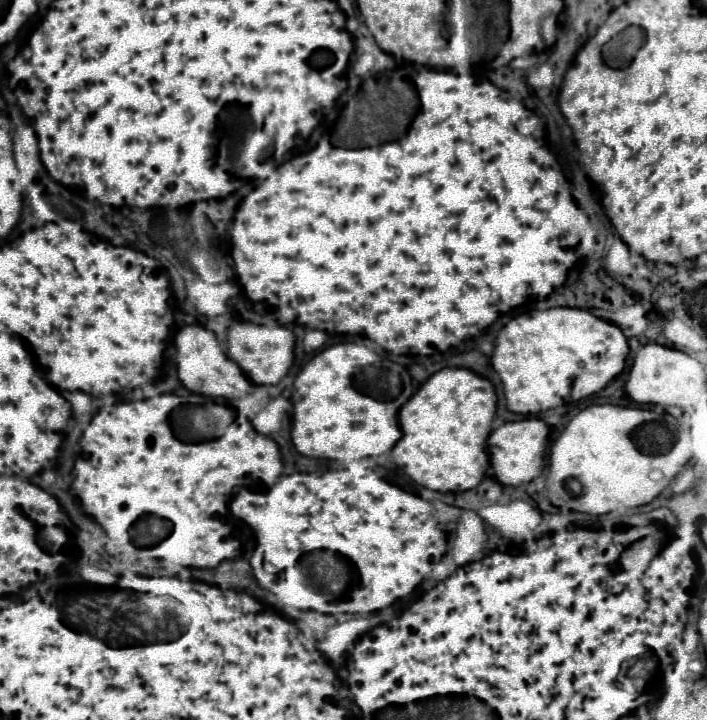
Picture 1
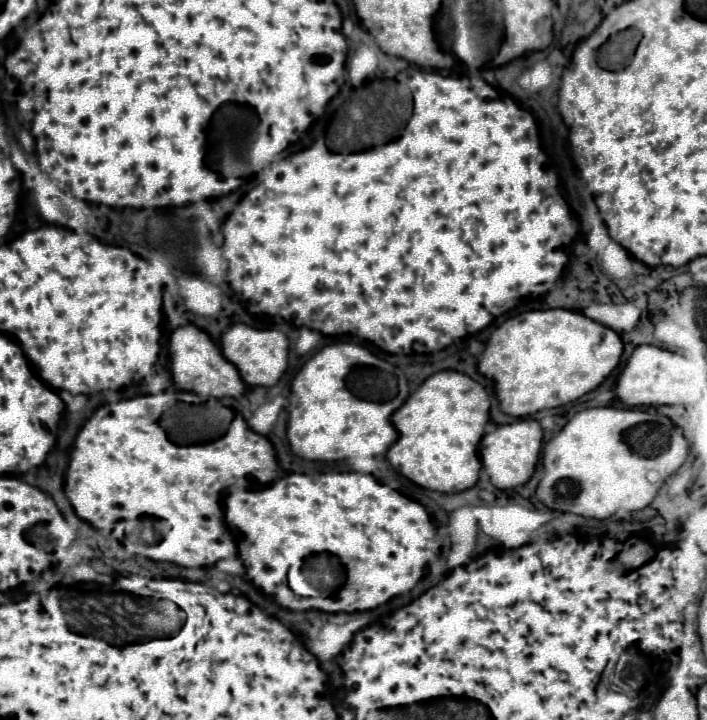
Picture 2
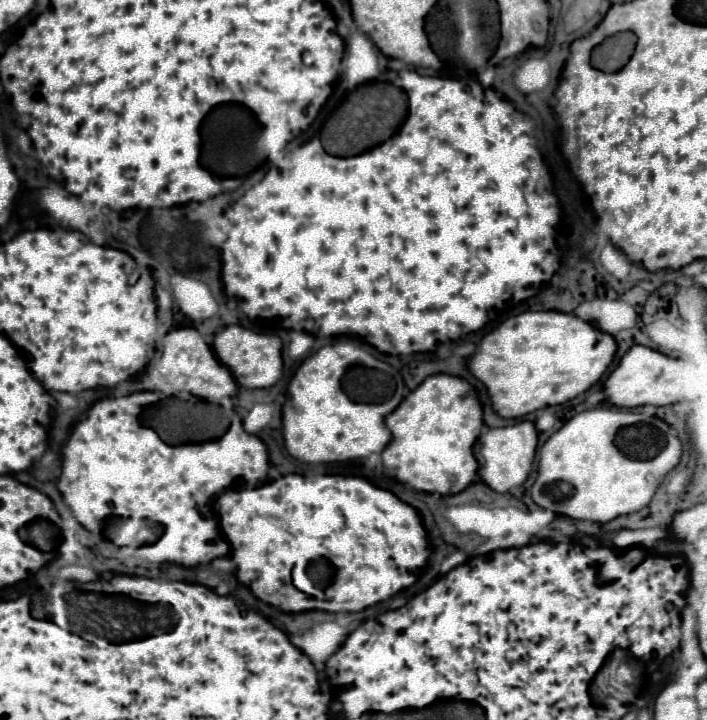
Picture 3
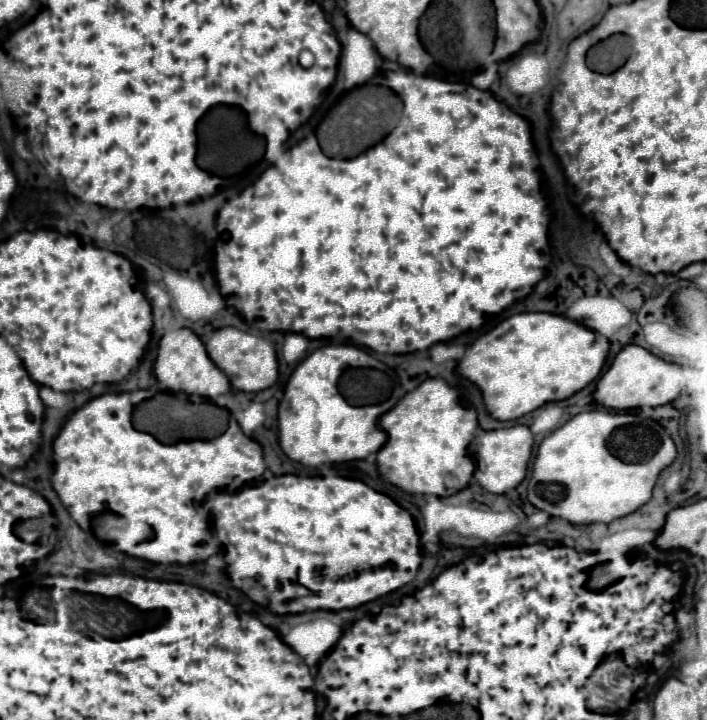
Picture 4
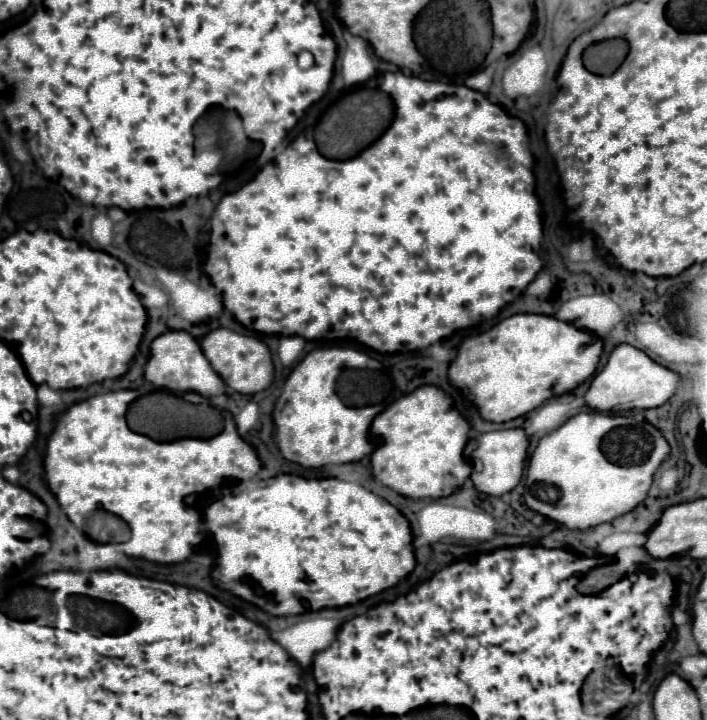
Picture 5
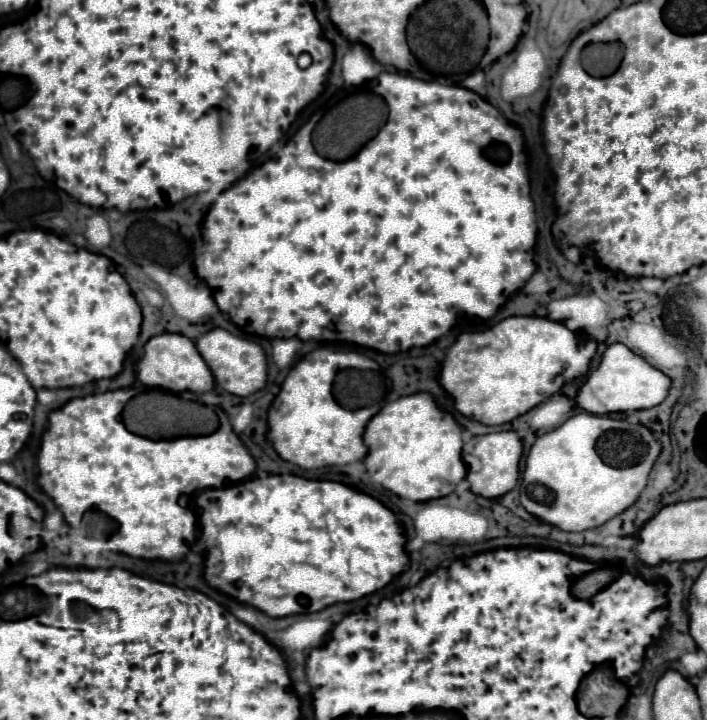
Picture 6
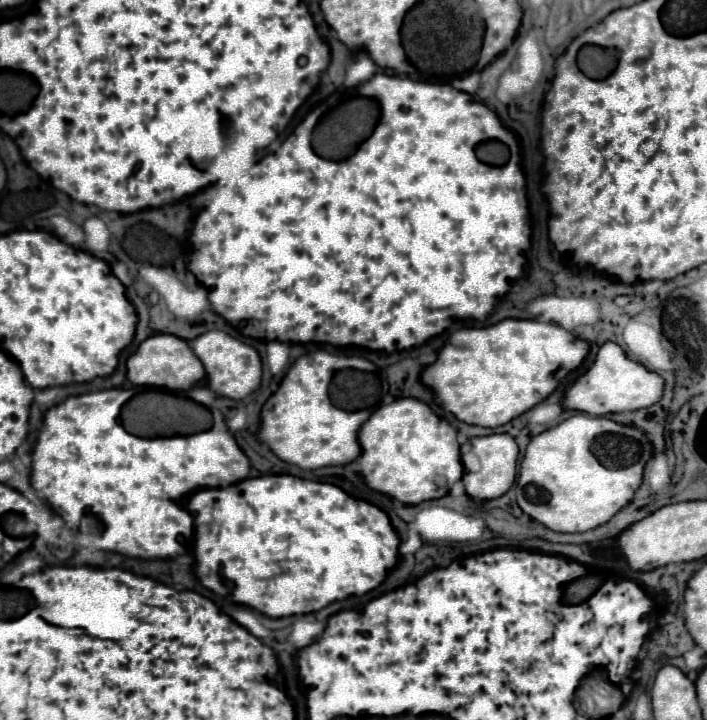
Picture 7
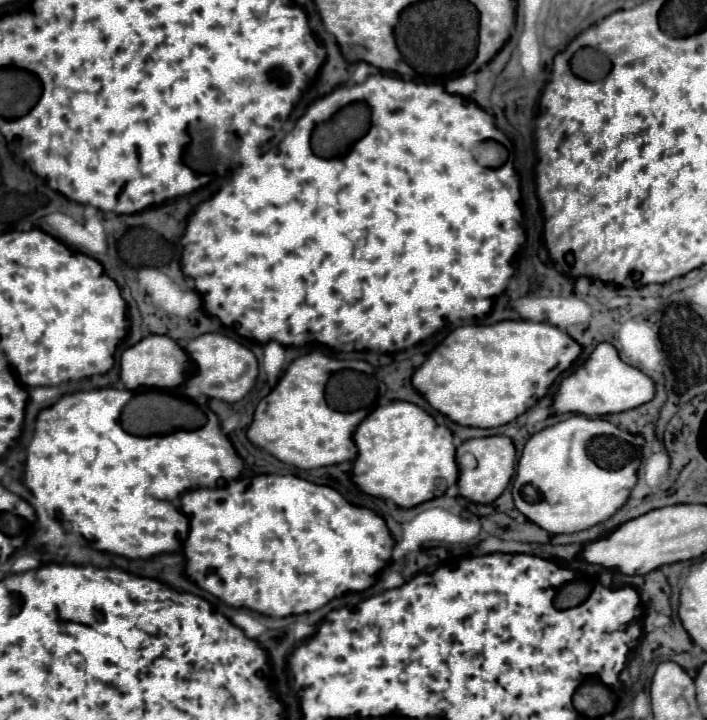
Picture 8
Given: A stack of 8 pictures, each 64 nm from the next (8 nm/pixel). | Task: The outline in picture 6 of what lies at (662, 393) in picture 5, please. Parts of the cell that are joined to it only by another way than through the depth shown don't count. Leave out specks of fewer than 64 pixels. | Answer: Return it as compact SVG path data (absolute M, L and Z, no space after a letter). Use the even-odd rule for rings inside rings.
M612 344L604 352L600 366L594 372L590 372L588 382L576 396L576 402L590 414L644 410L662 404L664 398L668 396L668 390L670 390L670 378L662 370L650 366L642 356L634 354L628 346Z

